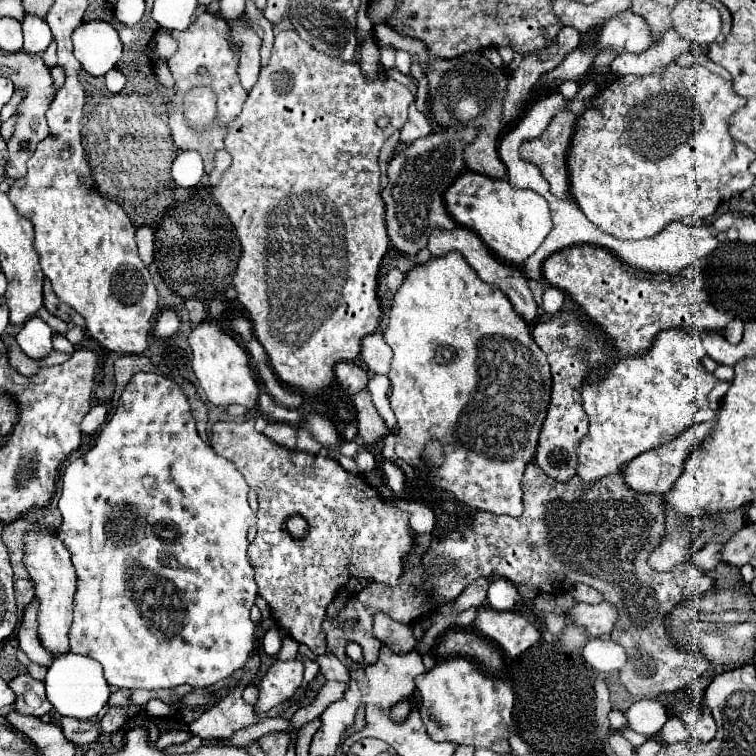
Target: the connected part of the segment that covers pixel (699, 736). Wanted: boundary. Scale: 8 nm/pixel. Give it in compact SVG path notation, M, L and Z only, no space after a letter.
M693 709L689 713L683 713L681 719L687 725L691 739L697 739L697 741L703 741L703 743L713 741L715 733L717 733L717 725L715 725L713 715L709 711Z

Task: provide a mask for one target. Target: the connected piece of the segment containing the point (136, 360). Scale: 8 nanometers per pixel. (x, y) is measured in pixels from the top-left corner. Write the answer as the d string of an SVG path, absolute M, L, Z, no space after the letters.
M123 355L123 357L117 359L117 363L115 363L115 385L117 385L115 397L119 397L123 393L129 379L139 371L151 371L151 363L149 363L147 357L143 357L143 355Z

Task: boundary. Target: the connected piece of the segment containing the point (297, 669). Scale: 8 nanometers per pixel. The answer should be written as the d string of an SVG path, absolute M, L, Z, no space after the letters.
M275 659L275 663L267 669L259 683L259 699L255 703L257 713L265 713L271 707L287 701L301 687L301 681L303 681L301 661Z

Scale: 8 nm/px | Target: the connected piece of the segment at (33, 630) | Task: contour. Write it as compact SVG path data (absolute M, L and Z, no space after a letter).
M37 597L25 607L25 613L23 613L23 621L21 621L21 627L19 627L19 647L21 651L37 665L43 665L43 667L49 667L51 661L55 659L53 653L49 653L43 645L41 645L41 639L39 639L39 633L37 633L37 613L39 613L39 601Z

